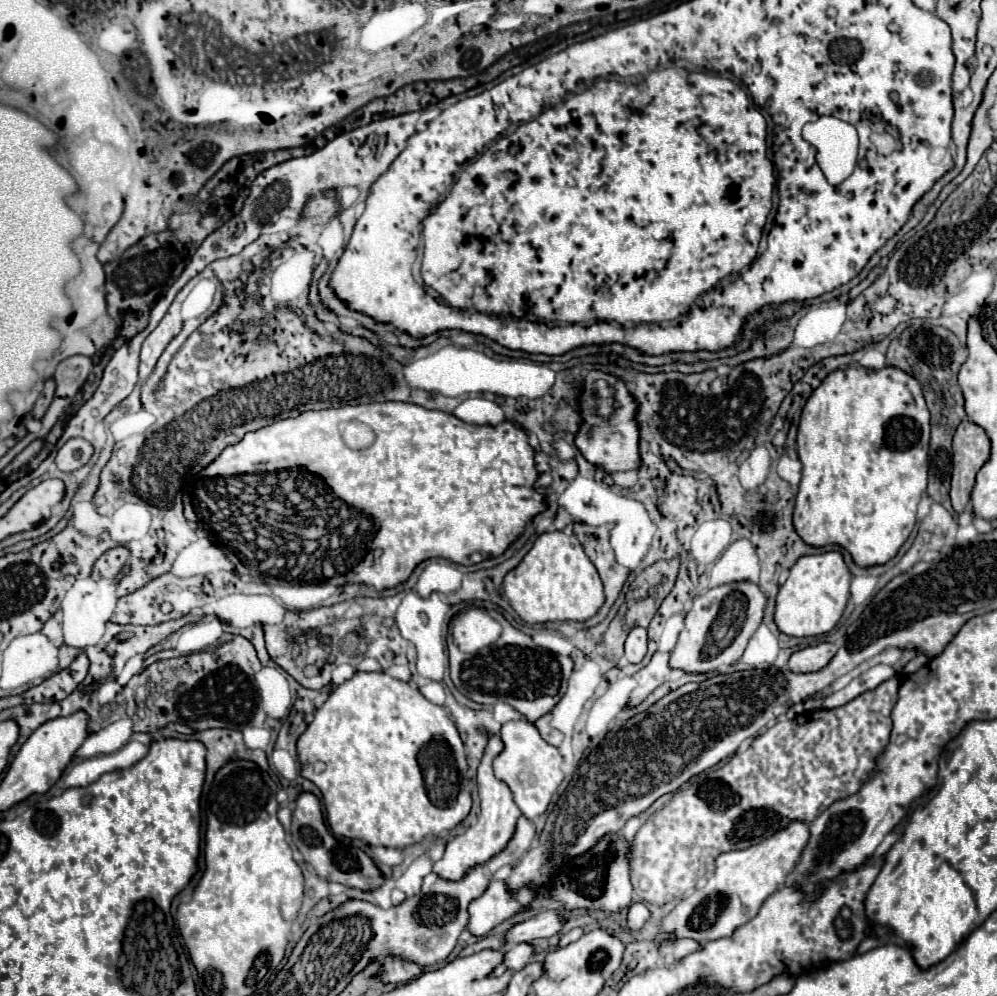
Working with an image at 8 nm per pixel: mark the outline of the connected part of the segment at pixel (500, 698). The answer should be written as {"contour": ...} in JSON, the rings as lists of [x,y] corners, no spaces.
{"contour":[[[495,612],[495,620],[503,626],[503,632],[499,640],[477,652],[477,654],[465,654],[457,648],[451,634],[447,636],[449,646],[449,662],[451,662],[451,680],[455,688],[479,704],[497,704],[507,702],[511,704],[525,720],[535,722],[539,716],[551,712],[561,696],[565,694],[567,680],[573,672],[573,660],[567,656],[559,656],[553,652],[547,652],[533,644],[531,636],[525,632],[513,628],[501,614]]]}

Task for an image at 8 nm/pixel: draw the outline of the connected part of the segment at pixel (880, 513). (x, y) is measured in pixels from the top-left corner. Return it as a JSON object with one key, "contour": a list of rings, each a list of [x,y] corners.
{"contour":[[[887,366],[879,372],[869,372],[865,368],[845,368],[845,370],[831,372],[821,382],[821,386],[811,394],[811,398],[807,400],[807,406],[803,408],[803,414],[801,414],[801,424],[799,424],[799,434],[797,434],[797,454],[803,464],[803,478],[801,478],[799,492],[795,498],[795,512],[793,512],[795,532],[801,536],[801,540],[805,544],[815,546],[815,548],[823,548],[823,546],[831,546],[831,544],[845,548],[851,554],[853,562],[861,568],[879,566],[879,564],[889,562],[891,558],[895,558],[895,554],[899,552],[903,542],[913,532],[913,526],[917,520],[915,518],[917,506],[919,506],[923,492],[927,490],[927,476],[929,476],[927,452],[929,452],[929,410],[925,406],[921,386],[917,384],[917,380],[913,376],[901,372],[899,368],[891,368],[891,366]]]}

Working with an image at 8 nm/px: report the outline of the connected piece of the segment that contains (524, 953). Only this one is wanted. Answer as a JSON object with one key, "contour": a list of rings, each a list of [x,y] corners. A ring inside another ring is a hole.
{"contour":[[[519,944],[513,950],[507,950],[503,964],[495,968],[493,976],[501,976],[505,970],[515,970],[515,972],[521,970],[525,964],[529,964],[531,956],[533,956],[533,948],[529,944]]]}

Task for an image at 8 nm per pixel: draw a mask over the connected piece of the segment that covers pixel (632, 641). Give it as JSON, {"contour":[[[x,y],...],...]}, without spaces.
{"contour":[[[633,628],[625,642],[625,658],[631,664],[639,664],[647,654],[647,630],[645,628]]]}

